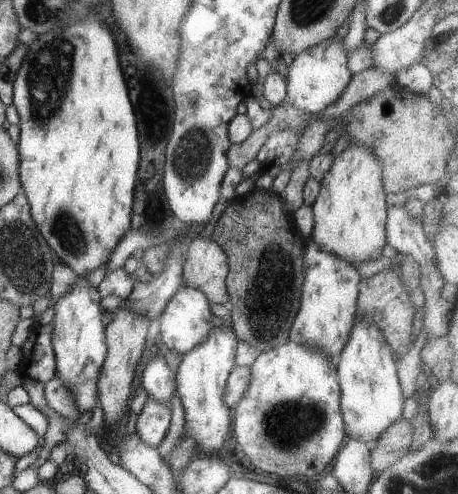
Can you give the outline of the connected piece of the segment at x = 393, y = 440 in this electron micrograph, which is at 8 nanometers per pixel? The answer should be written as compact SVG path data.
M402 417L393 421L374 443L369 452L370 467L374 474L386 471L393 463L396 463L411 447L411 435L413 434L410 420Z

